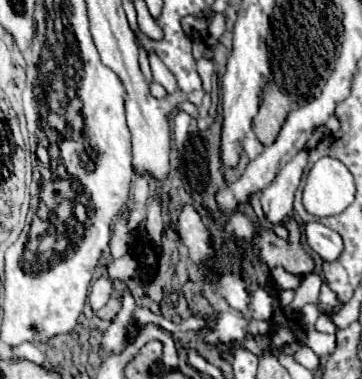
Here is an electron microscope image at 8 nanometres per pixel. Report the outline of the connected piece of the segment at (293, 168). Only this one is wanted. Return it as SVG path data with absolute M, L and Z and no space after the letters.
M300 151L274 179L274 183L264 189L264 193L260 193L260 203L262 203L262 211L264 217L272 223L272 225L280 225L286 221L294 219L294 209L292 209L292 201L294 201L294 191L302 179L302 171L306 167L308 161L308 151Z

